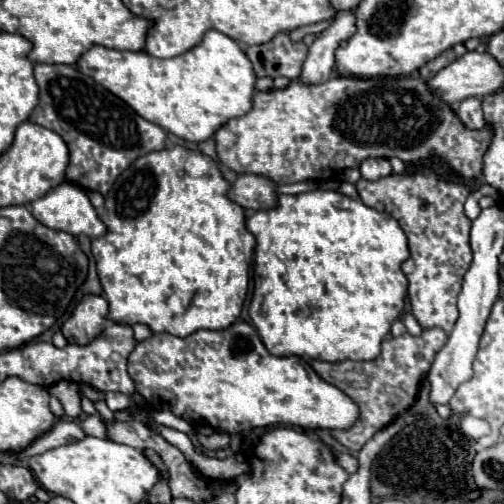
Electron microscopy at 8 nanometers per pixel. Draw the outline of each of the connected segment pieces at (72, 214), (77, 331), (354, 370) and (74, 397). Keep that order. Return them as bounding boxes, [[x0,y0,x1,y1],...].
[[31,185,107,237],[61,295,109,345],[311,329,447,451],[47,381,81,417]]

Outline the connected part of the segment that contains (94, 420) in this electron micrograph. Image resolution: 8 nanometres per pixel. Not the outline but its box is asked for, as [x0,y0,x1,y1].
[81,415,107,439]

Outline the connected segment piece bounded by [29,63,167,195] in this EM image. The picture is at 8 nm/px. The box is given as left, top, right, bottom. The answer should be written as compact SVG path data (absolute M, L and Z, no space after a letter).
M39 63L35 65L35 79L39 85L39 105L33 109L29 121L63 137L71 155L67 179L75 185L107 195L119 173L141 153L165 147L167 133L159 125L145 121L125 101L77 67Z

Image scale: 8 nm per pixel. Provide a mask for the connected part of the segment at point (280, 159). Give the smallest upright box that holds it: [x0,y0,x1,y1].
[215,77,493,183]

